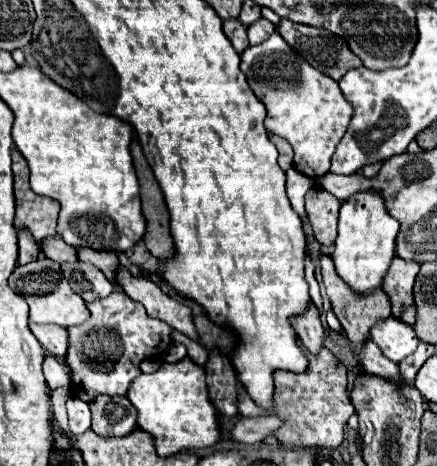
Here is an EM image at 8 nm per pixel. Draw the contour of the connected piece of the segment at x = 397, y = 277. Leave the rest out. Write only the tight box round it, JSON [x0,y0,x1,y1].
[384,258,420,324]

